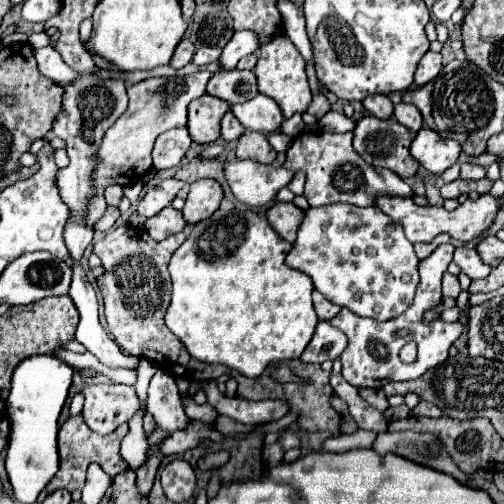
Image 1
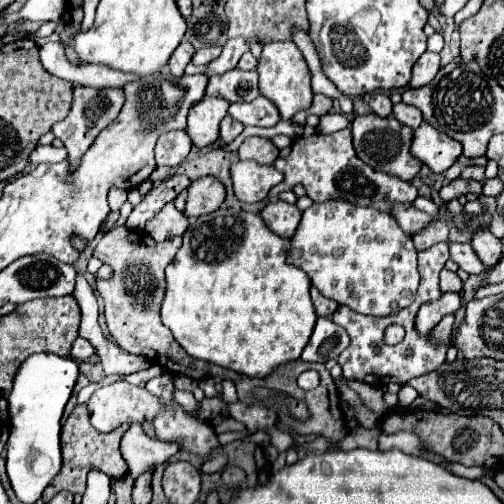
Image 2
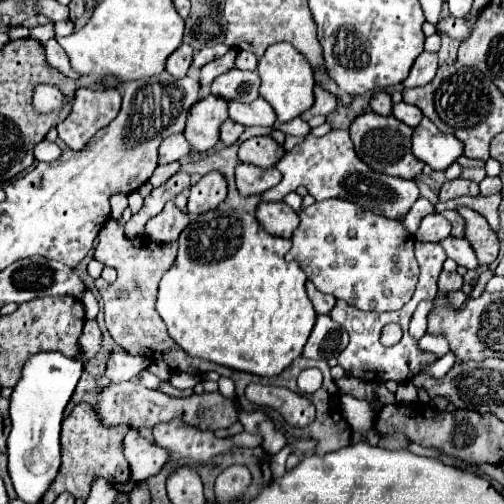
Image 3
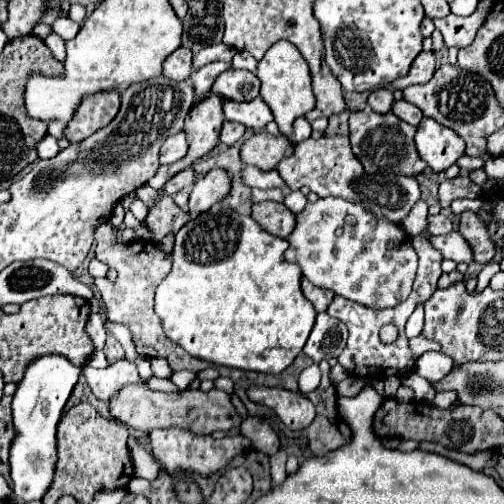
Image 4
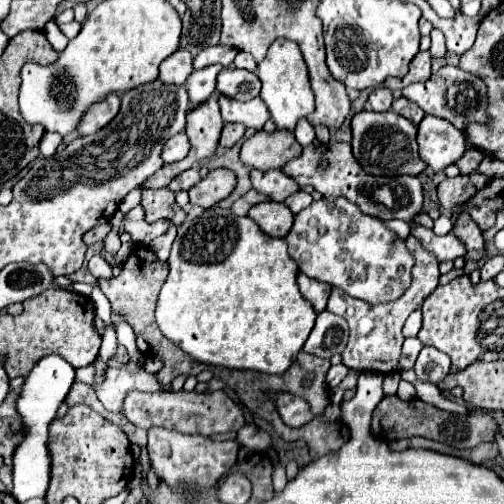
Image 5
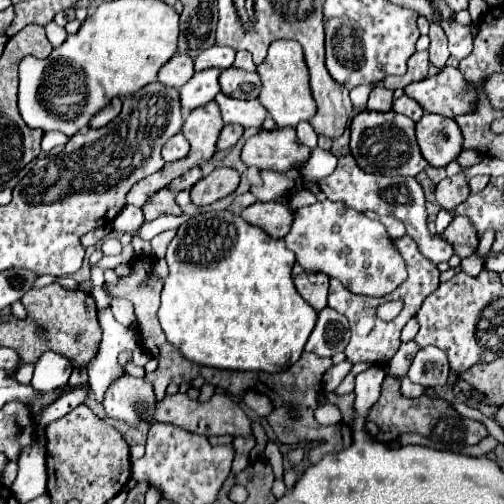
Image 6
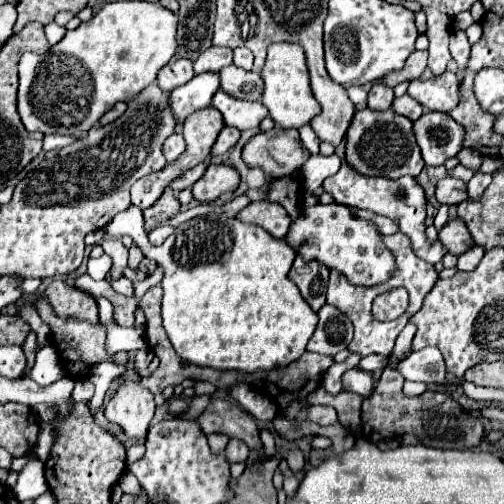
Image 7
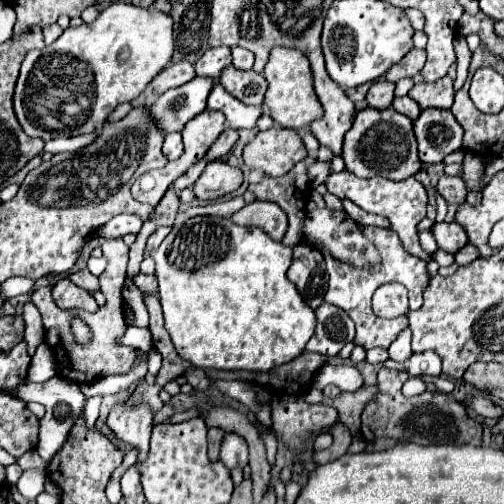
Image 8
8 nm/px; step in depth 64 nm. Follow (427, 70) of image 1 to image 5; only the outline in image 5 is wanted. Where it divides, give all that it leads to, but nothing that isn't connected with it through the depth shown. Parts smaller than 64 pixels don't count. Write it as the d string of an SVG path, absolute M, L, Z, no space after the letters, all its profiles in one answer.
M418 52L414 56L414 60L410 62L410 70L404 78L388 78L386 80L386 88L390 90L396 90L396 88L406 88L414 82L426 82L430 76L432 76L432 56L430 52Z

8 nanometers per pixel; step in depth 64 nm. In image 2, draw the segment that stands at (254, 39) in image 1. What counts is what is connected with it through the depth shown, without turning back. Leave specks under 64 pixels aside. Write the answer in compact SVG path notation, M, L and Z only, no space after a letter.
M232 38L232 40L228 40L224 44L224 50L222 50L220 58L216 58L214 62L208 64L206 74L212 76L212 74L222 74L222 72L228 72L228 70L236 68L240 56L244 52L248 52L248 50L250 50L250 44L244 38Z

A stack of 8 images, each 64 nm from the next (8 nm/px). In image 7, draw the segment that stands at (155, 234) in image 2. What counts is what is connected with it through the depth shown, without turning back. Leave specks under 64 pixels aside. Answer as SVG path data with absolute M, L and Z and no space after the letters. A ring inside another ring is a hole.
M166 188L164 190L164 196L160 196L152 208L143 210L145 228L154 226L154 224L158 224L162 220L168 220L172 216L176 216L178 210L180 210L178 198L174 196L172 188ZM166 194L170 194L170 196L166 196Z

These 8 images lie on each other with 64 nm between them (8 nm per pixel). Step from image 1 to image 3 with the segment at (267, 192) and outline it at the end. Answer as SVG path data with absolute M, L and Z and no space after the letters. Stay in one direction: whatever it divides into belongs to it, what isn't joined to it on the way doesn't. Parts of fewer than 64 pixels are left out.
M240 162L236 166L236 188L240 196L260 196L282 180L280 172L272 168L260 168L254 164Z

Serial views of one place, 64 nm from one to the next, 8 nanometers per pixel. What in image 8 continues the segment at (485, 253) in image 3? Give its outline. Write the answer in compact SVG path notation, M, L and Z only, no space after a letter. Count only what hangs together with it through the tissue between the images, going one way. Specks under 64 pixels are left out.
M456 222L434 224L432 232L438 242L438 248L444 252L456 254L460 248L464 248L468 244L468 236L466 236L464 228L460 228L460 224L456 224Z

